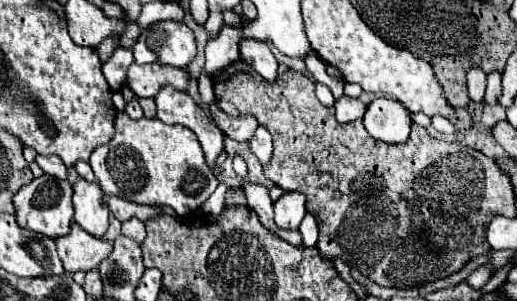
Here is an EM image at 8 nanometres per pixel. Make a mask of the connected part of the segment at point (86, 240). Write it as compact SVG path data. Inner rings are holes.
M71 223L69 235L57 237L55 243L67 275L97 269L97 265L111 253L111 243L107 243L105 239L95 239L77 223Z

